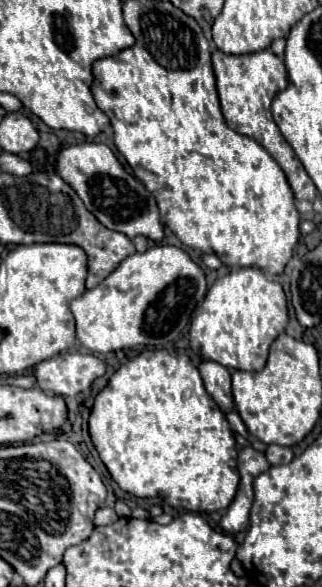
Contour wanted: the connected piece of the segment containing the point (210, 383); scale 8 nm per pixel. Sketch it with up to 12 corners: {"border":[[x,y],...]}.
{"border":[[220,363],[200,365],[206,391],[224,413],[234,411],[230,371]]}

